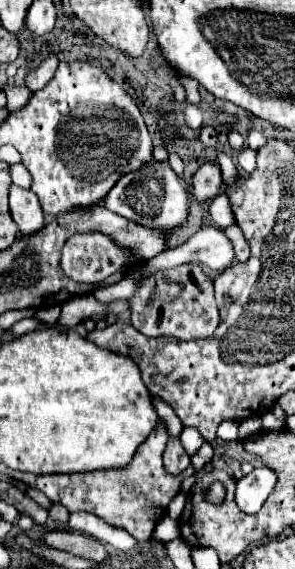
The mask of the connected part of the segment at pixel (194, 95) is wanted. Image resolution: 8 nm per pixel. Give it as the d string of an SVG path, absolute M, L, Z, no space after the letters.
M177 75L177 79L179 79L181 87L185 89L187 101L189 101L189 103L193 103L193 105L197 105L197 103L201 101L201 97L199 97L199 83L197 83L195 79L189 79L189 77L185 77L185 75Z

